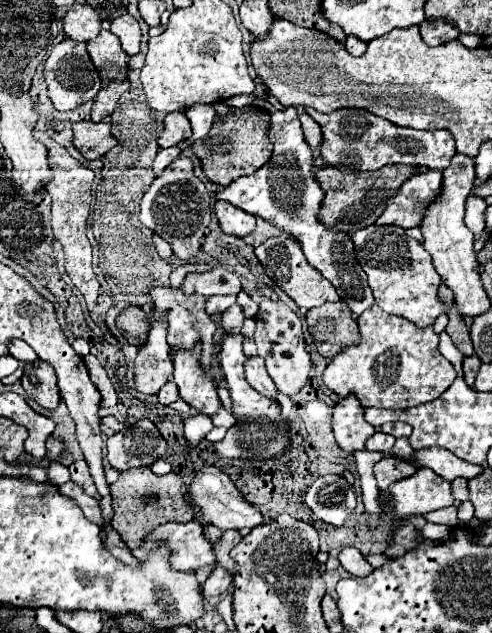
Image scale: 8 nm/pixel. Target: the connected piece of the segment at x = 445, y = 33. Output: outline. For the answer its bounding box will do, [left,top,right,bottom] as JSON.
[420,20,460,46]

